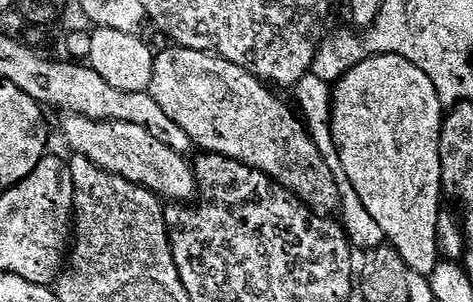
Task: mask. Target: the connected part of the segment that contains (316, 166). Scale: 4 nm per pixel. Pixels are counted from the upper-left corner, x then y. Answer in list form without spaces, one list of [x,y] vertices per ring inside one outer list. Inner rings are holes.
[[[168,47],[154,55],[153,78],[148,93],[155,98],[155,102],[159,102],[159,107],[167,113],[167,118],[172,118],[178,126],[183,126],[183,134],[187,134],[187,138],[191,138],[202,153],[226,156],[267,174],[318,214],[333,214],[333,211],[336,213],[340,209],[343,189],[337,185],[337,180],[329,169],[330,161],[323,158],[298,113],[279,100],[276,96],[278,93],[269,84],[258,80],[242,66],[211,53]]]

